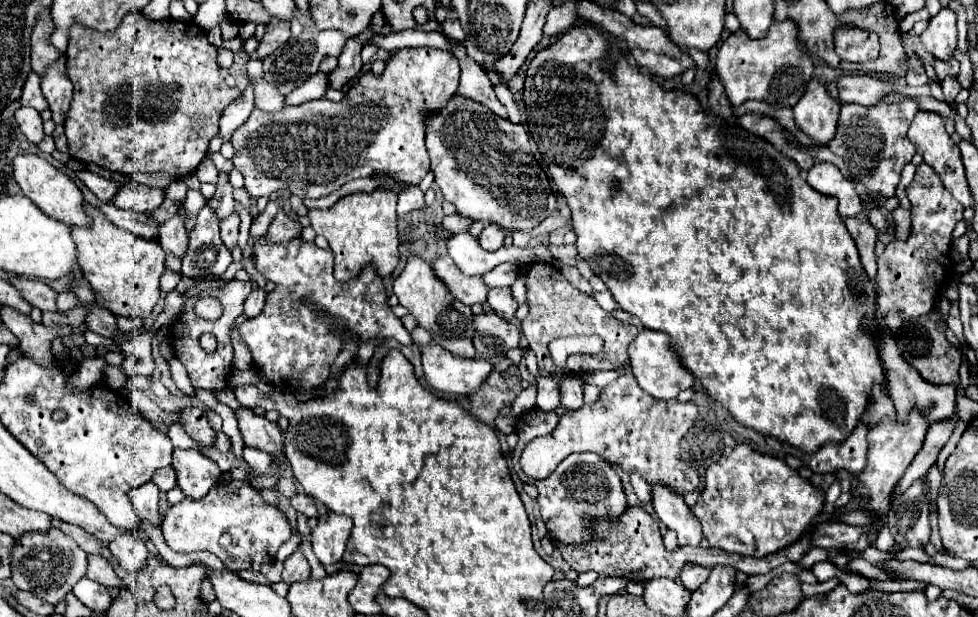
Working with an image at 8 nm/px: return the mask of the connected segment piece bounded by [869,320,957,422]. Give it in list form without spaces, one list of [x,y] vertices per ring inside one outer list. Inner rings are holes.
[[[875,320],[875,326],[869,330],[869,334],[873,336],[875,344],[877,344],[877,352],[879,352],[879,360],[883,364],[883,372],[885,372],[885,382],[887,382],[887,392],[897,408],[897,418],[905,420],[907,412],[911,410],[913,404],[917,404],[923,414],[935,422],[935,420],[943,420],[949,418],[955,410],[955,390],[957,386],[935,386],[935,384],[927,384],[927,380],[923,380],[919,376],[919,372],[915,372],[915,368],[911,368],[911,364],[907,364],[903,360],[903,352],[899,352],[899,344],[897,340],[879,324],[879,320]]]

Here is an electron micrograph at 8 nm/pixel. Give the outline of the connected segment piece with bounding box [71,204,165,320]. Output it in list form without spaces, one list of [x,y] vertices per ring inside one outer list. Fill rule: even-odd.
[[[85,204],[85,210],[93,220],[91,226],[71,228],[71,236],[79,248],[83,278],[103,296],[103,306],[115,316],[147,318],[159,300],[159,276],[165,268],[163,248],[159,248],[157,242],[149,242],[133,232],[117,228],[91,204]]]

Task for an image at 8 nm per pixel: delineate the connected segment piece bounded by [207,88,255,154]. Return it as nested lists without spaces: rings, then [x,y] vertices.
[[[247,88],[235,102],[231,102],[225,108],[225,112],[221,116],[221,132],[217,138],[211,140],[207,154],[219,152],[222,144],[231,138],[233,130],[239,128],[249,118],[253,108],[255,108],[255,88]]]

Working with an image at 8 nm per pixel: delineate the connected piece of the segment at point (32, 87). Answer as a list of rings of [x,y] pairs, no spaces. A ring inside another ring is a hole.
[[[31,72],[27,76],[27,82],[23,86],[23,94],[21,94],[21,106],[31,106],[35,110],[45,110],[47,108],[47,100],[45,96],[41,94],[41,88],[39,88],[39,82],[41,82],[41,76],[37,72]]]

